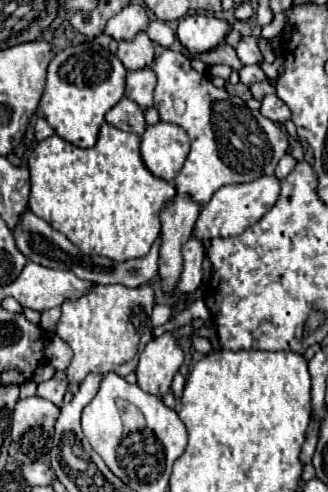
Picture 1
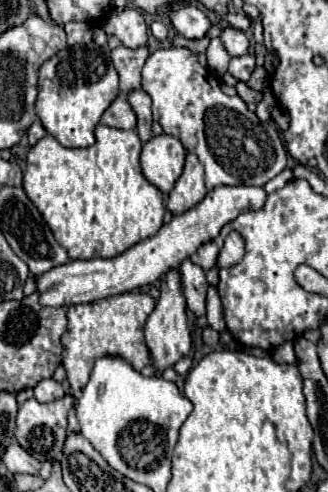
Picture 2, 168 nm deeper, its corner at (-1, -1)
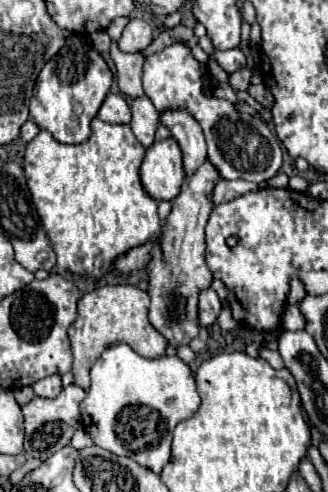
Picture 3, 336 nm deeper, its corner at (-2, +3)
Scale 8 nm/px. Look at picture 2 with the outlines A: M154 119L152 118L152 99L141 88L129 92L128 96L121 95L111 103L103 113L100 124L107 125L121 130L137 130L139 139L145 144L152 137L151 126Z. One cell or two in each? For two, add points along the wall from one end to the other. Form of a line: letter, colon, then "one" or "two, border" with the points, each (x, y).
A: two, border (127, 96), (126, 99), (135, 113), (136, 129)

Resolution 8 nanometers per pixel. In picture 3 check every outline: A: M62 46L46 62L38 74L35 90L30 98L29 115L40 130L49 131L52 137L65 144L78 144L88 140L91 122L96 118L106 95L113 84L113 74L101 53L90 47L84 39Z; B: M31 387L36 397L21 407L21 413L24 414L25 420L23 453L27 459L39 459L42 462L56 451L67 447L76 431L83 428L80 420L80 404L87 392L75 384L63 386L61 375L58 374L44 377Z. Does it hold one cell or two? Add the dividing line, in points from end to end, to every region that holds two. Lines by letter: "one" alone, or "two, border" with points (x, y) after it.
A: one
B: two, border (63, 386), (55, 396), (36, 396)

